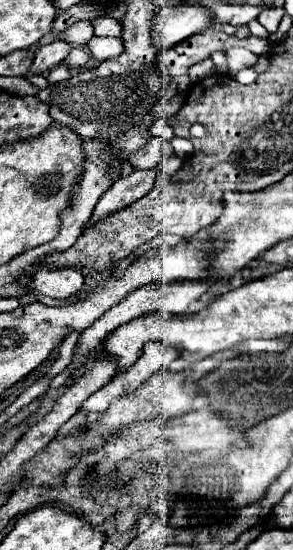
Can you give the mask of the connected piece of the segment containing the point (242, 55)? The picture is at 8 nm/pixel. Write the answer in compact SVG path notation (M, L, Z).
M233 47L231 51L225 51L225 53L227 53L227 65L229 65L231 73L237 73L241 69L251 69L259 61L259 55L251 53L249 49L243 49L243 47Z

